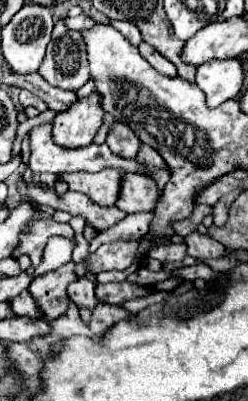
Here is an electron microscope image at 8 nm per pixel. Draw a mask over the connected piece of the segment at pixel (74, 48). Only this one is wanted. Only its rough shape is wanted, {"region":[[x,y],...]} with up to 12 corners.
{"region":[[55,25],[39,75],[67,91],[89,81],[79,31]]}

